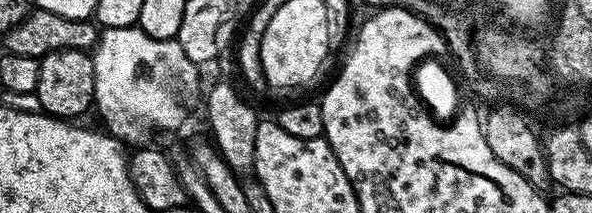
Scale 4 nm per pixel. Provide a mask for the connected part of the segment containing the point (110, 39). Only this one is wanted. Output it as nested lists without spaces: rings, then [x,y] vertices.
[[[140,27],[105,29],[92,50],[95,67],[95,113],[105,120],[104,128],[122,142],[141,141],[152,129],[177,129],[185,117],[185,105],[181,102],[181,88],[189,89],[197,81],[198,62],[187,59],[187,51],[176,41],[151,39]]]

